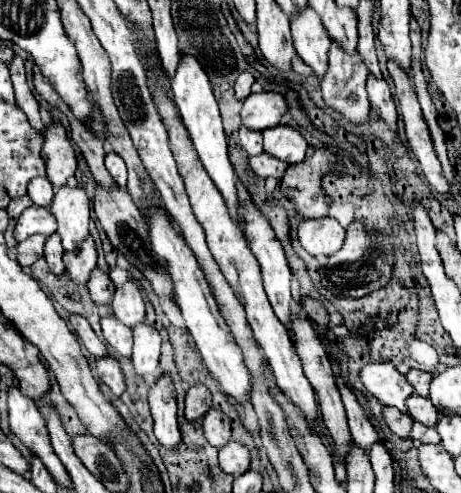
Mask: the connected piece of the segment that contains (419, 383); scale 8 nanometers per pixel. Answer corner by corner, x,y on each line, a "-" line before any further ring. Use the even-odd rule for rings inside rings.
410,370
410,372
406,374
406,378
408,378
410,384
414,386
416,394
428,396
428,392
430,392
430,380
432,380
432,374
430,374
430,372
424,372
424,370

